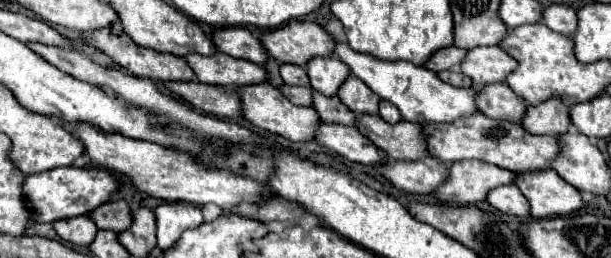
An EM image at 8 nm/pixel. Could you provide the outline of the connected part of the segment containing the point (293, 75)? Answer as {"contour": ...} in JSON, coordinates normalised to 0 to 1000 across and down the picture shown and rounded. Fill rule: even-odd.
{"contour":[[[460,252],[460,298],[463,298],[463,314],[466,322],[473,322],[473,329],[506,329],[506,291],[502,291],[502,275],[496,267],[496,260],[489,260],[489,252]]]}

